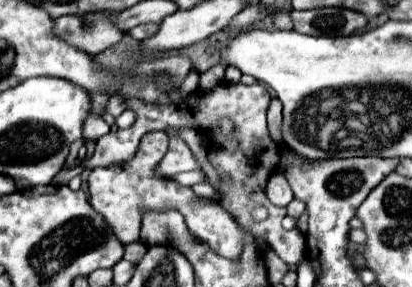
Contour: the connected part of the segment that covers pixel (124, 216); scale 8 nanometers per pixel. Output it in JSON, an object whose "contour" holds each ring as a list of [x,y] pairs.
{"contour":[[[151,131],[141,139],[139,151],[131,161],[123,165],[113,165],[107,169],[103,167],[93,169],[89,175],[89,195],[91,195],[93,209],[99,215],[103,215],[107,225],[113,229],[115,237],[121,239],[125,245],[139,241],[141,209],[159,209],[159,211],[179,209],[185,217],[187,227],[195,237],[199,237],[201,241],[205,239],[209,249],[213,249],[217,255],[231,261],[239,261],[243,245],[253,243],[253,237],[245,233],[233,221],[233,217],[227,211],[223,211],[219,205],[215,205],[209,199],[199,199],[199,195],[191,191],[191,187],[181,187],[173,181],[165,181],[155,175],[155,167],[166,154],[168,145],[169,137],[165,131]]]}

